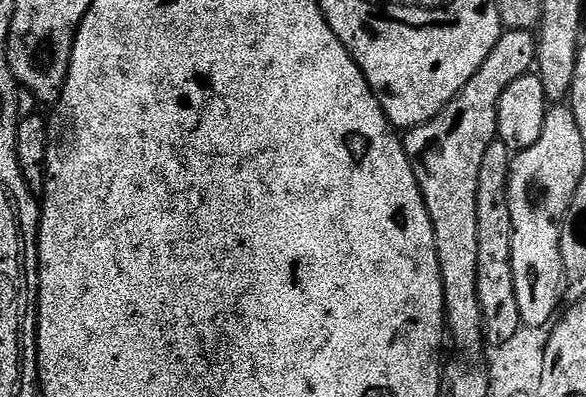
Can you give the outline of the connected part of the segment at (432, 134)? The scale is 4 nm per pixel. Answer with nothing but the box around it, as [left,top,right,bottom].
[405,30,539,303]

